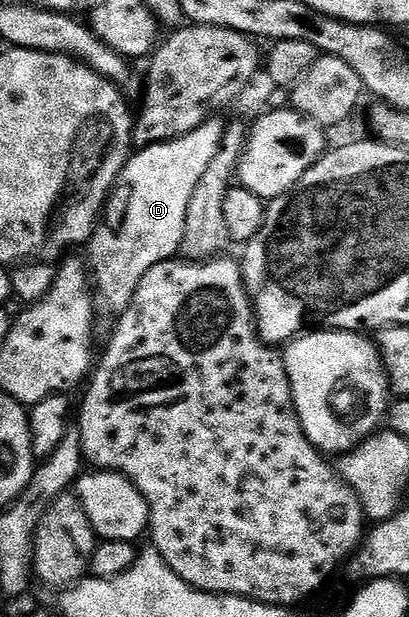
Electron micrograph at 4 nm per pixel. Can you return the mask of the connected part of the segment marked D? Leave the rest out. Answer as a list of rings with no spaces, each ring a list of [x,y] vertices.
[[[210,118],[175,140],[144,145],[130,155],[109,191],[105,210],[87,245],[93,307],[100,319],[102,316],[108,322],[116,321],[127,310],[147,270],[178,255],[183,222],[187,220],[187,202],[191,202],[191,194],[195,194],[195,186],[203,178],[203,170],[215,158],[215,150],[221,148],[225,130],[224,123]]]

